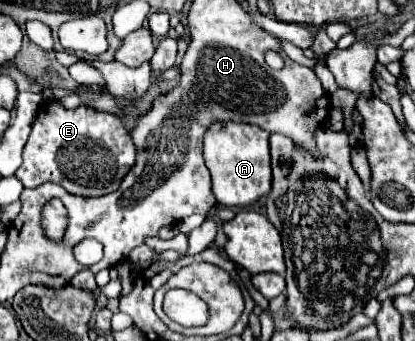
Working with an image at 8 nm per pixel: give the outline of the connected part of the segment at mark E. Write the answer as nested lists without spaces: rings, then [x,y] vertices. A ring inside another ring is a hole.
[[[44,100],[22,150],[22,166],[16,170],[16,178],[24,188],[54,182],[76,196],[100,197],[118,190],[134,164],[136,146],[118,116],[86,106],[66,110],[58,100]]]

